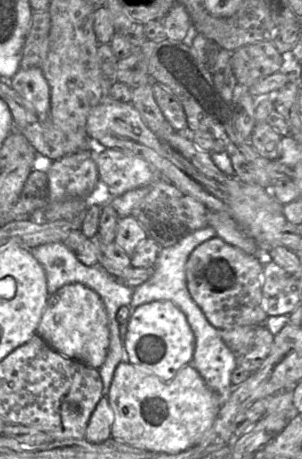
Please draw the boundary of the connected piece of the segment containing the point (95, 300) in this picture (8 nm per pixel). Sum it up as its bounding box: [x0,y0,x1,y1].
[37,283,110,369]

